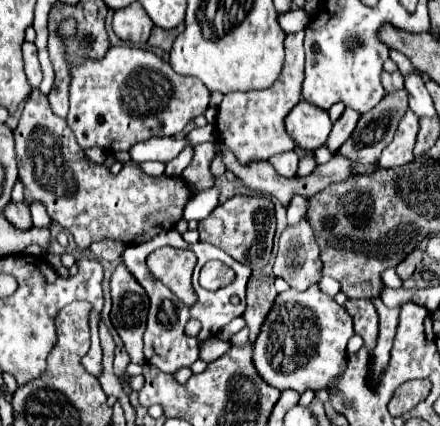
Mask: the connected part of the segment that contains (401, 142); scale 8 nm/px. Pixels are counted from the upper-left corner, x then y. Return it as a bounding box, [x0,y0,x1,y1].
[380,110,420,168]

